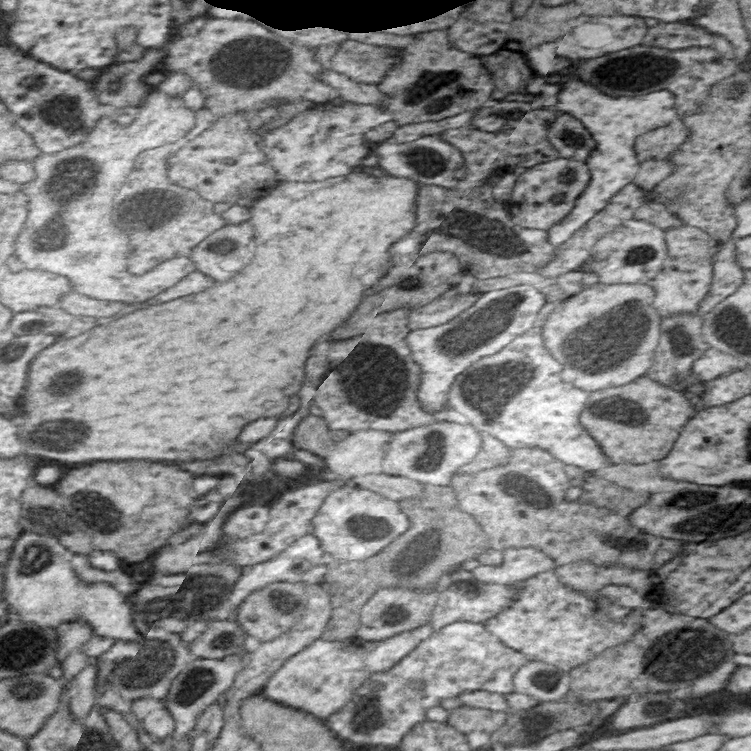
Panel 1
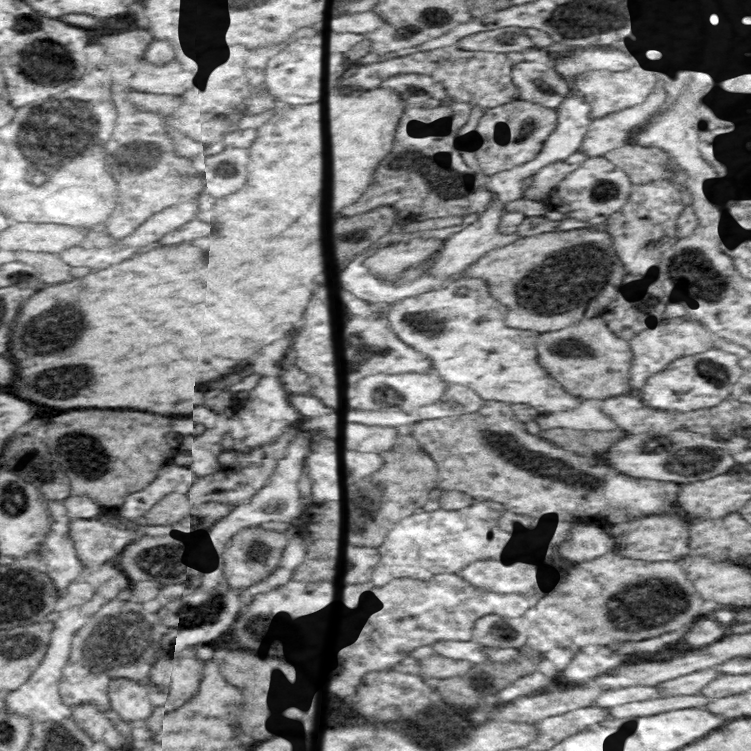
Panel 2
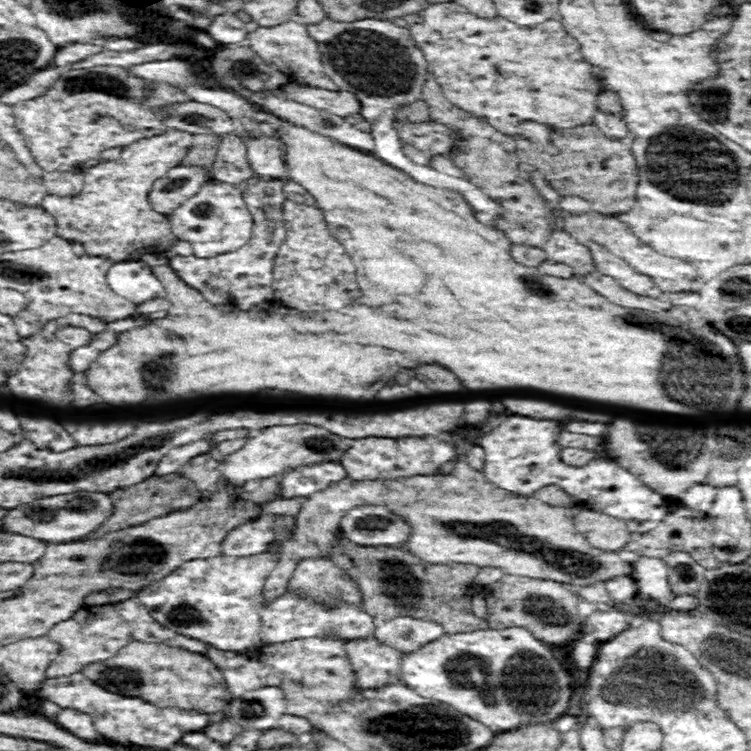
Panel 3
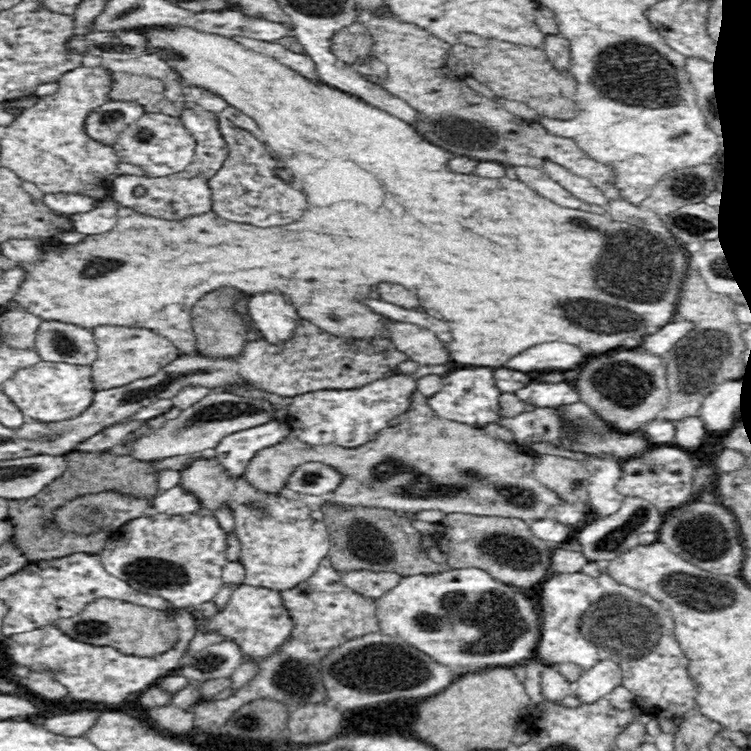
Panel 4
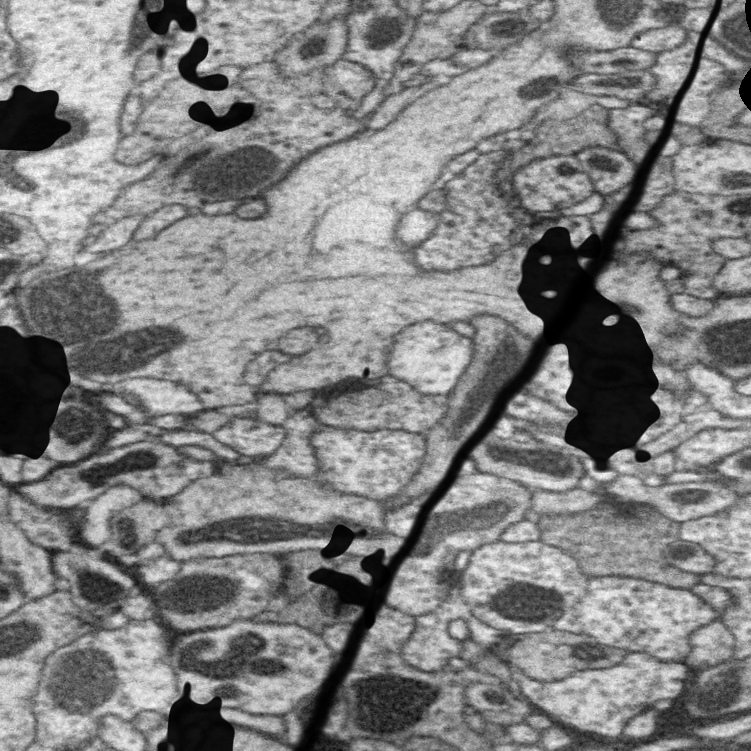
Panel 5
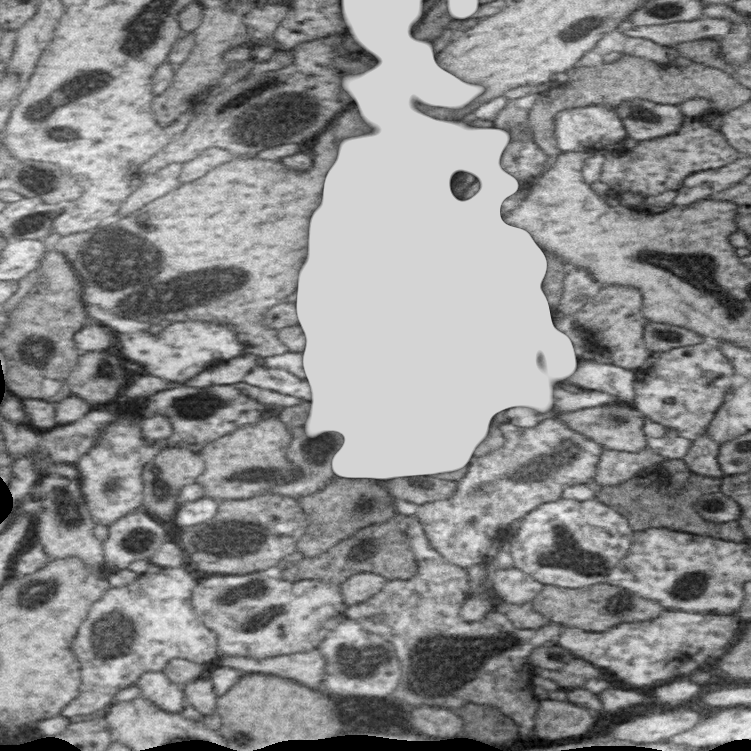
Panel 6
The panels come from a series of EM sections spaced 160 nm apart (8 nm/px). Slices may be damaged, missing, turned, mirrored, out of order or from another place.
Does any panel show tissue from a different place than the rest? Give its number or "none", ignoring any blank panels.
none

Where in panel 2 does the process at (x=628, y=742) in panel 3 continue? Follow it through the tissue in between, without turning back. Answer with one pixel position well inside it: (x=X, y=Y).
(x=130, y=700)

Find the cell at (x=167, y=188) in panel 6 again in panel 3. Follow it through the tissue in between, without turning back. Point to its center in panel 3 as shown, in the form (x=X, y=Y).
(x=606, y=263)

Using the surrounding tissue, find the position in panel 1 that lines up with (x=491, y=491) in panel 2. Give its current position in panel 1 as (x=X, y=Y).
(x=537, y=548)

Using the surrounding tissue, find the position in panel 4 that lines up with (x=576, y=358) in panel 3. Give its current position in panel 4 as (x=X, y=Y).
(x=525, y=260)

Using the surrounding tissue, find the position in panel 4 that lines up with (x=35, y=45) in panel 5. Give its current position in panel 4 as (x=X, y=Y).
(x=655, y=2)

